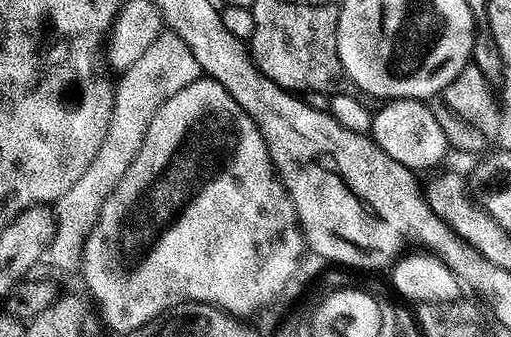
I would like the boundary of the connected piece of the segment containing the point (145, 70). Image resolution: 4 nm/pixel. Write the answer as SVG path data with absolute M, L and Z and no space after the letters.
M161 31L150 47L142 53L142 58L134 62L124 72L119 73L116 93L112 96L112 113L107 113L105 137L94 154L94 160L86 166L86 170L60 200L55 201L56 229L46 253L46 260L53 269L60 272L81 271L84 262L84 247L94 226L100 221L100 211L110 198L114 186L122 182L122 174L130 170L130 162L138 154L142 142L146 138L146 130L154 118L154 114L182 86L190 86L190 82L201 79L202 73L194 54L190 54L190 46L182 42L173 32Z

